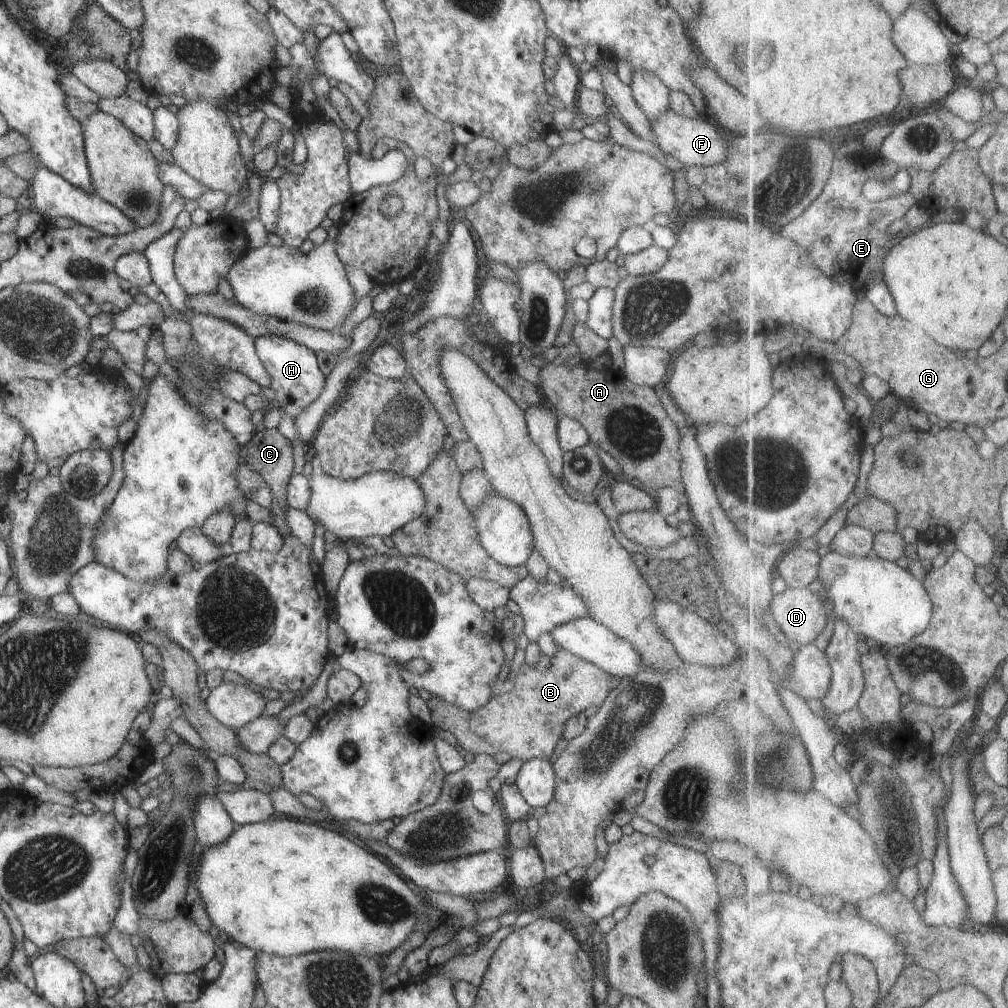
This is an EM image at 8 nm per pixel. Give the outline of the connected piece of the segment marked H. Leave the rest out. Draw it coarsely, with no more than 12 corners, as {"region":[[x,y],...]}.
{"region":[[282,336],[254,339],[291,419],[322,393],[316,353]]}

